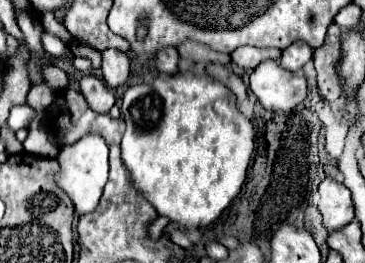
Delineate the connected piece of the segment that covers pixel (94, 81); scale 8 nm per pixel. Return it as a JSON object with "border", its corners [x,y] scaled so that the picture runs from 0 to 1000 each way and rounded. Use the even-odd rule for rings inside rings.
{"border":[[[230,285],[219,300],[219,346],[225,346],[236,392],[263,430],[296,430],[318,384],[307,338],[263,285]]]}

